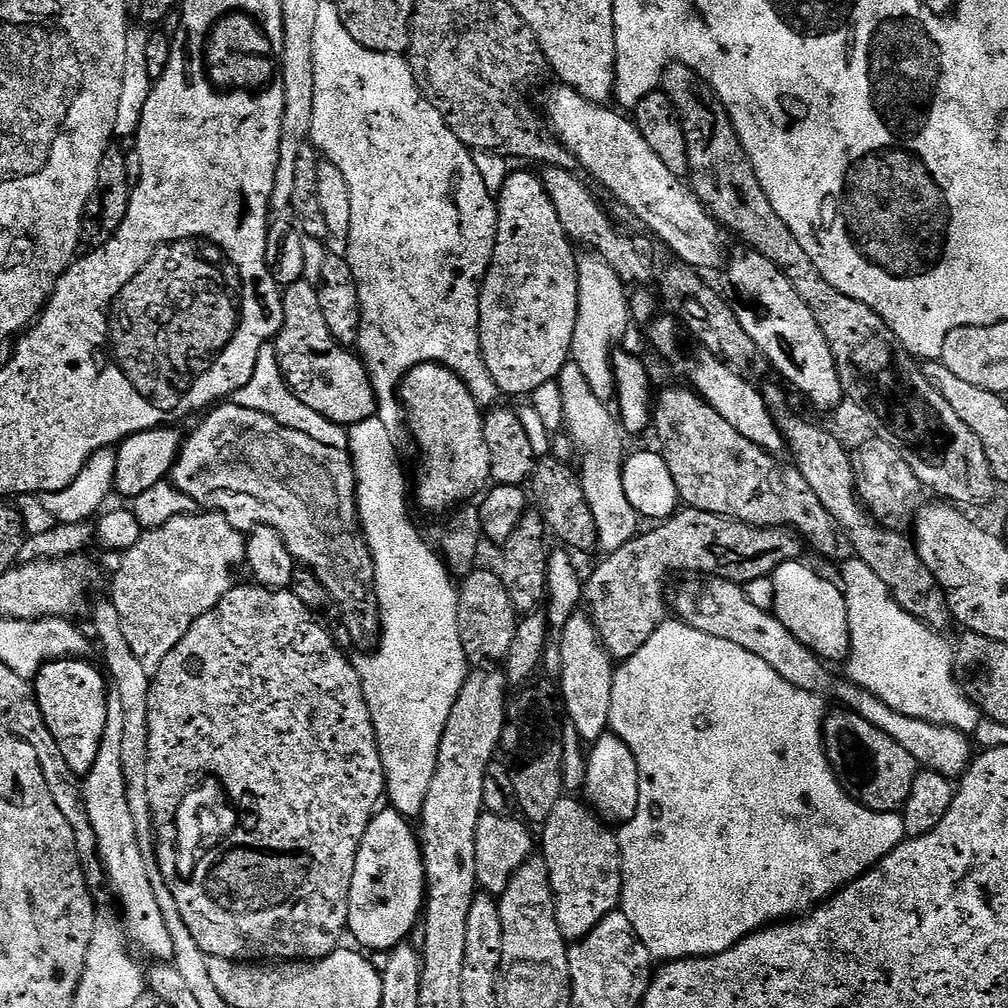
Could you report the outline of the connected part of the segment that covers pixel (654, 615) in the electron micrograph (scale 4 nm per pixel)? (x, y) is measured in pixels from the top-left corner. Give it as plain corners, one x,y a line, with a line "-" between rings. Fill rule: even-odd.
687,506
681,507
675,515
657,523
654,528
641,531
622,550
614,550
603,557
604,561
592,572
592,577
583,585
583,599
593,624
596,625
600,640
613,661
631,660
650,638
654,638
654,630
658,630
669,619
670,604
664,601
664,587
675,572
680,574
699,574
704,578
729,580
741,586
748,586
751,580
771,577
773,572
791,560
803,557
805,541
799,532
790,528
759,528
746,522
731,520
718,514
710,514
706,510
698,510

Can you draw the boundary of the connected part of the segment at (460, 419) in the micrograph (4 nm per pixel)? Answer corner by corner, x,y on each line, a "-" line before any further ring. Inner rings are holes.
419,364
404,375
400,386
400,399
406,413
406,423
411,439
420,447
420,473
414,476
414,500
428,512
444,512
455,509
473,498
479,497
492,480
490,470
490,446
484,441
484,417
482,406
458,374
440,364

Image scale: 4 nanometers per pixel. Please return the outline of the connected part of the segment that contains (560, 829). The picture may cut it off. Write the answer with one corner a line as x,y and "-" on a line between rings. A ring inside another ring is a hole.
563,796
555,803
554,810
544,821
542,832
542,858
547,862
552,892
556,900
558,926
564,940
577,943
596,928
602,918
617,911
621,900
622,882
621,852
619,837
598,816
597,813
576,796

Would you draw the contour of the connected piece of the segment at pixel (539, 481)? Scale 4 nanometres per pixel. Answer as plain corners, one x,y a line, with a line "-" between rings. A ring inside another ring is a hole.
552,454
537,459
536,471
530,481
530,496
535,507
544,515
549,533
555,539
557,536
565,549
577,548
580,552
588,552
597,547
594,514
590,514
590,502
586,502
577,469
571,463
557,460

